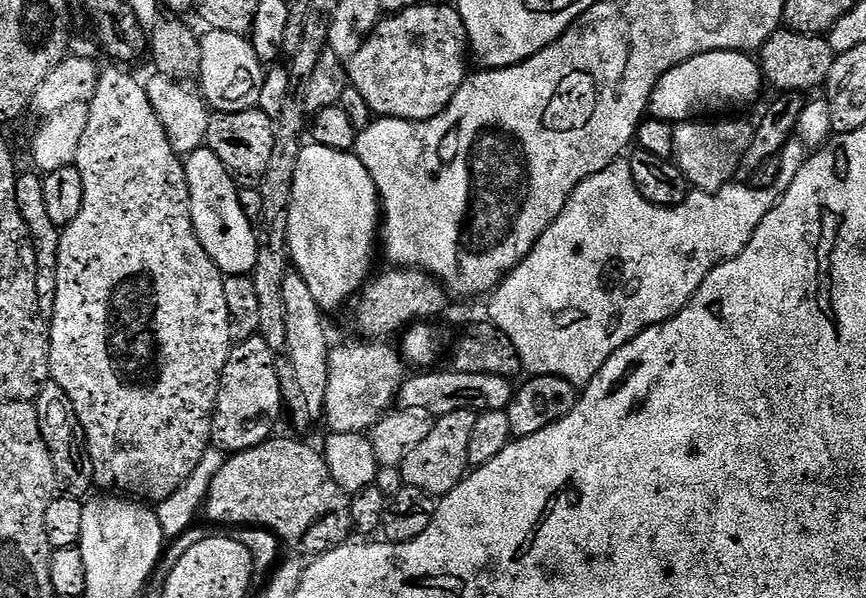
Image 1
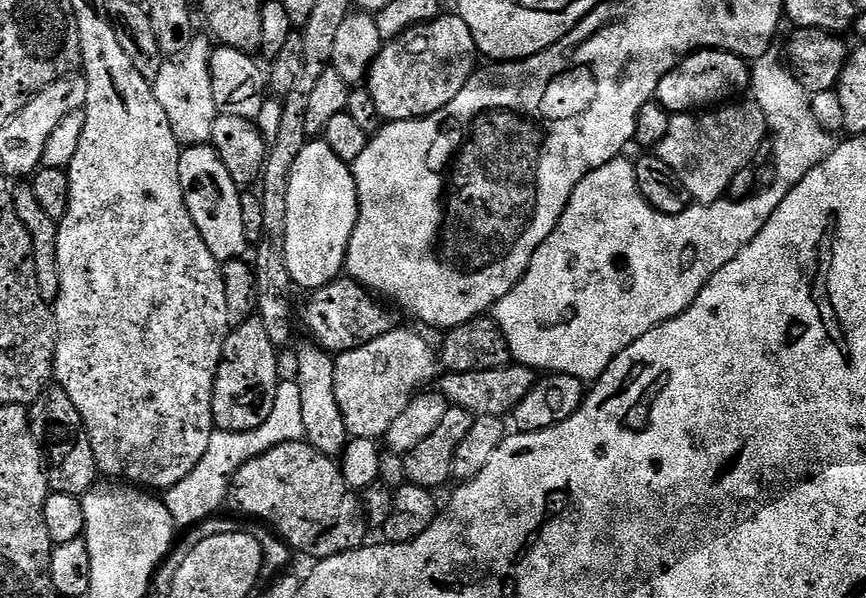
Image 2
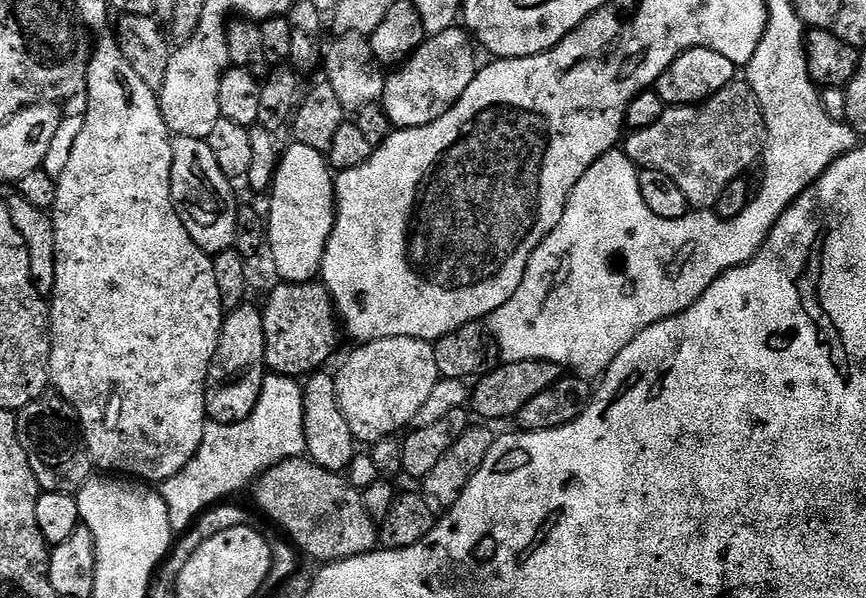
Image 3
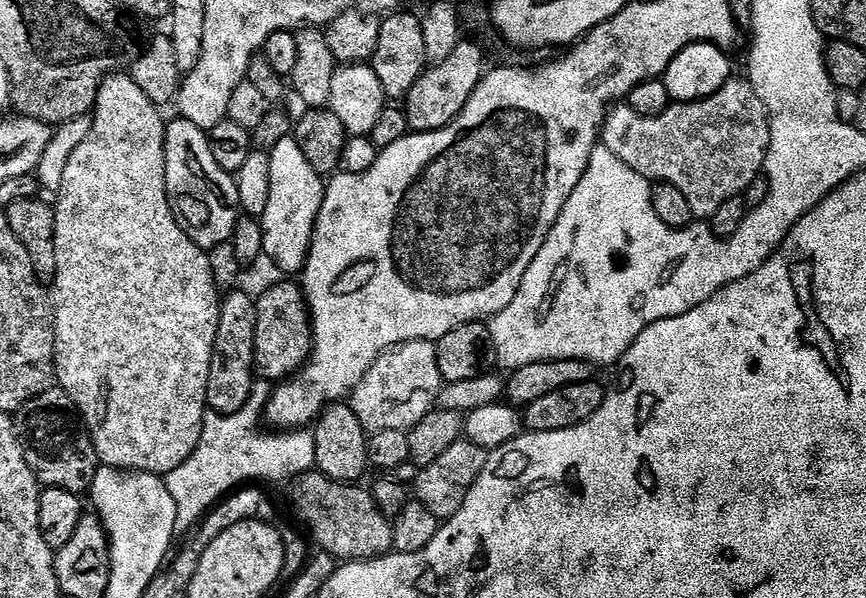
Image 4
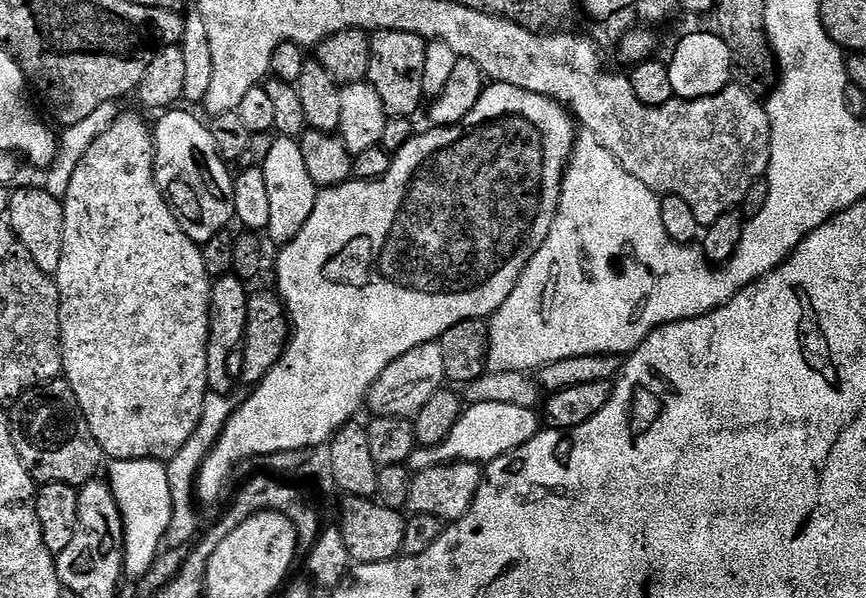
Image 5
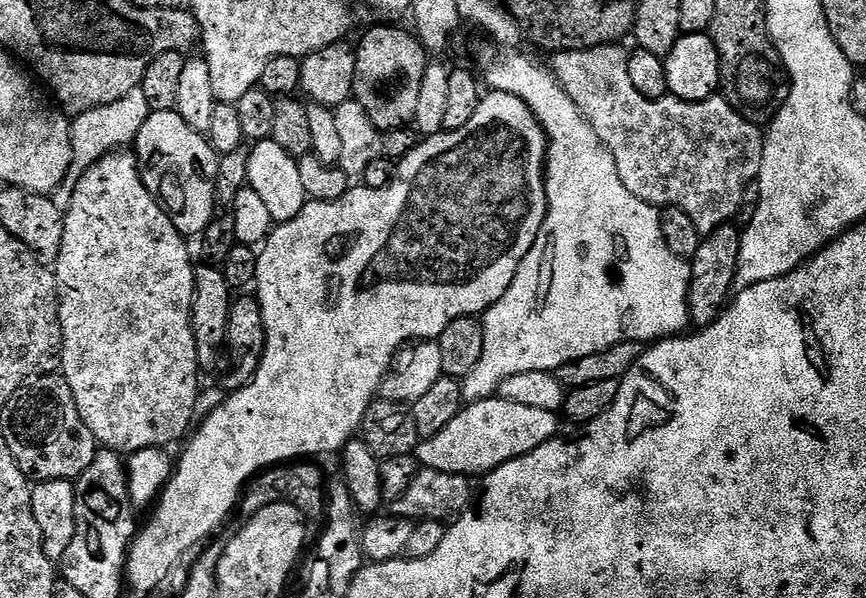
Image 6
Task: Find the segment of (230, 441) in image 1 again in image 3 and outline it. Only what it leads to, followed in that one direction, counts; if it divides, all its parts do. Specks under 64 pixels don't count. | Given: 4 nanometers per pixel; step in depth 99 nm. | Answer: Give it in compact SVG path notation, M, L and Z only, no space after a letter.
M245 302L233 308L225 315L224 329L220 332L220 345L212 366L208 382L208 415L218 423L234 424L250 418L251 412L258 406L266 375L266 334L264 333L264 313L251 302Z

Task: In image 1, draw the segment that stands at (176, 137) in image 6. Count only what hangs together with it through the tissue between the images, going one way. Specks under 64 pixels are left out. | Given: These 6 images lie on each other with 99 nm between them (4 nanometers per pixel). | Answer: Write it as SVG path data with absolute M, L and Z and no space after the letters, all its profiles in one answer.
M207 146L194 150L184 160L184 173L190 190L190 214L194 231L202 250L220 267L225 277L246 276L256 269L260 242L257 229L242 214L240 188L237 181L222 166L218 154Z

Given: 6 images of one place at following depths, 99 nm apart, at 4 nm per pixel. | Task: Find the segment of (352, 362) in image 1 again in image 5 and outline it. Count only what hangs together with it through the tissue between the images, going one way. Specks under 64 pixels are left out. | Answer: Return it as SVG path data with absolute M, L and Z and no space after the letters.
M439 343L423 344L390 362L386 370L376 379L368 392L367 411L372 411L373 417L392 417L403 420L414 418L434 398L434 394L445 387L444 367L442 366L442 350Z

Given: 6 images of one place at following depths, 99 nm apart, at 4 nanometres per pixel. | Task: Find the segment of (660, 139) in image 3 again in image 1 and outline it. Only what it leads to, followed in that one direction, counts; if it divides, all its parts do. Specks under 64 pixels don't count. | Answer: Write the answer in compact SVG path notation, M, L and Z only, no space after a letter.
M720 118L717 124L704 124L708 122L680 122L675 125L675 140L674 140L674 159L679 168L681 168L684 172L684 177L687 178L689 185L693 189L699 190L701 192L717 192L718 190L722 190L728 184L733 183L737 179L736 171L738 170L738 166L743 164L744 159L746 158L746 150L750 150L750 142L754 138L754 134L756 133L755 127L751 123L747 124L744 120L724 120L728 118Z

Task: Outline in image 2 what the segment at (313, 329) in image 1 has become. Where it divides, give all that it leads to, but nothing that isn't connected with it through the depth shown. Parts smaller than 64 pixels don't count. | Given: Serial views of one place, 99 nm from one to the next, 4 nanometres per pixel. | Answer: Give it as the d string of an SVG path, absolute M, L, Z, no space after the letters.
M307 342L296 352L296 373L294 379L302 396L302 417L305 426L303 439L322 454L336 458L341 455L350 441L346 430L346 418L338 410L338 398L334 395L334 370L336 362L333 353L321 348L315 342Z

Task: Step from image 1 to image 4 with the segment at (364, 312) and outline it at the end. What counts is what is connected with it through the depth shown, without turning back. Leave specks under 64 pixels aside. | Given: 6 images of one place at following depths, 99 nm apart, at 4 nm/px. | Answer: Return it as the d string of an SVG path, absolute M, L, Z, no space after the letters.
M299 283L296 284L272 284L265 290L261 296L255 297L256 302L256 366L255 375L264 382L283 382L299 373L305 364L312 358L312 349L314 347L314 337L312 335L312 318L308 310L308 301L304 299L304 290Z

